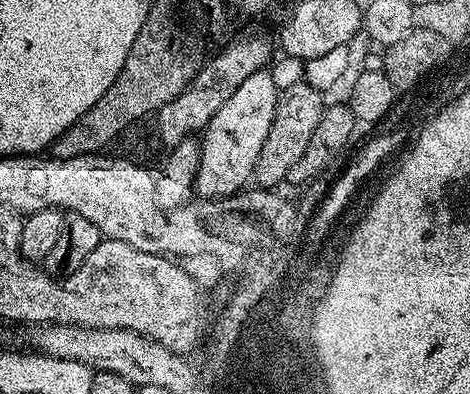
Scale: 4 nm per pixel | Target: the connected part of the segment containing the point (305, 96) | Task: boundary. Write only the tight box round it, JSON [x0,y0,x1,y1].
[251,81,324,188]

